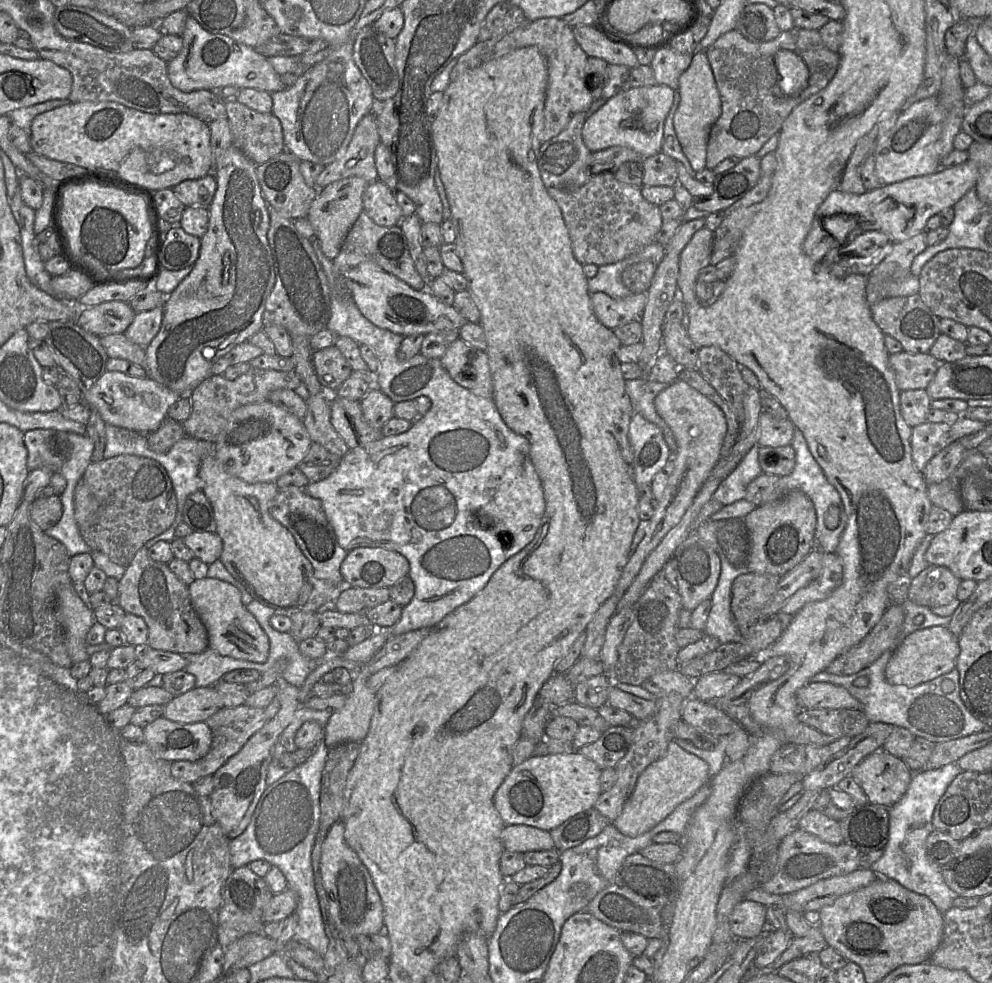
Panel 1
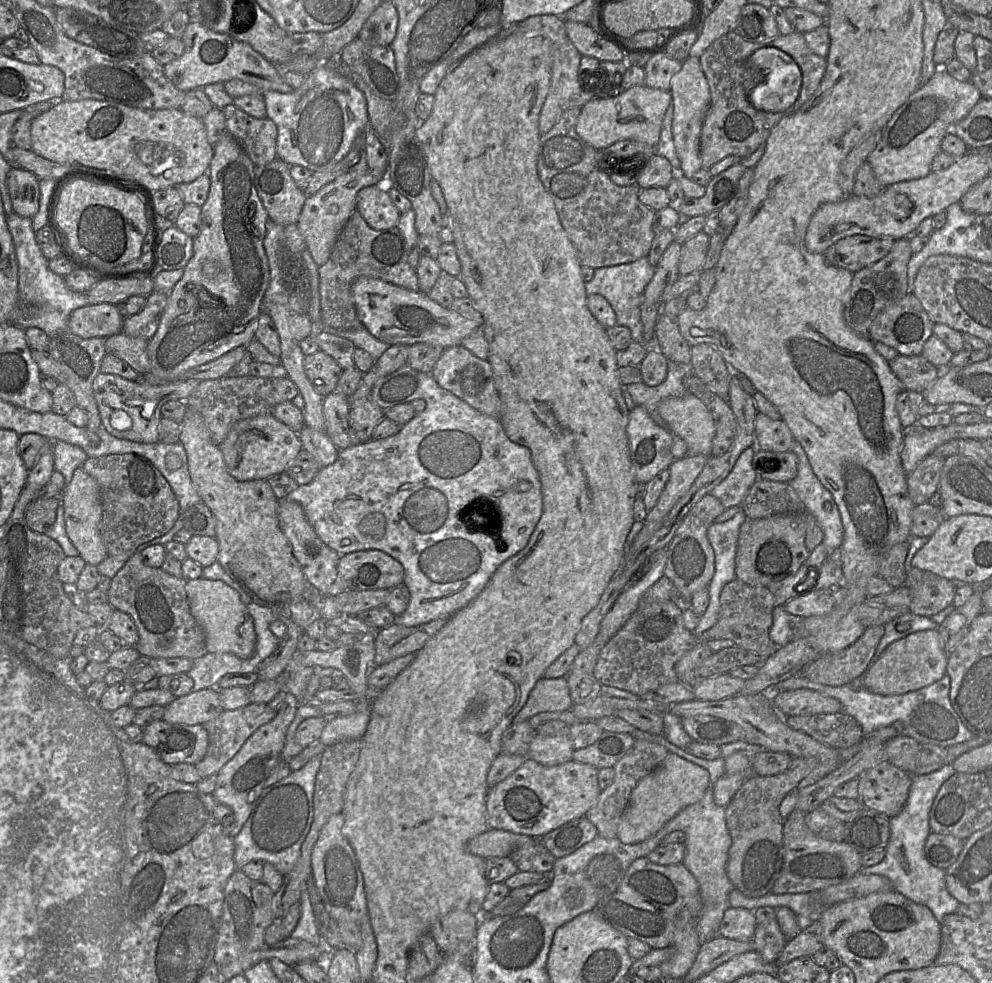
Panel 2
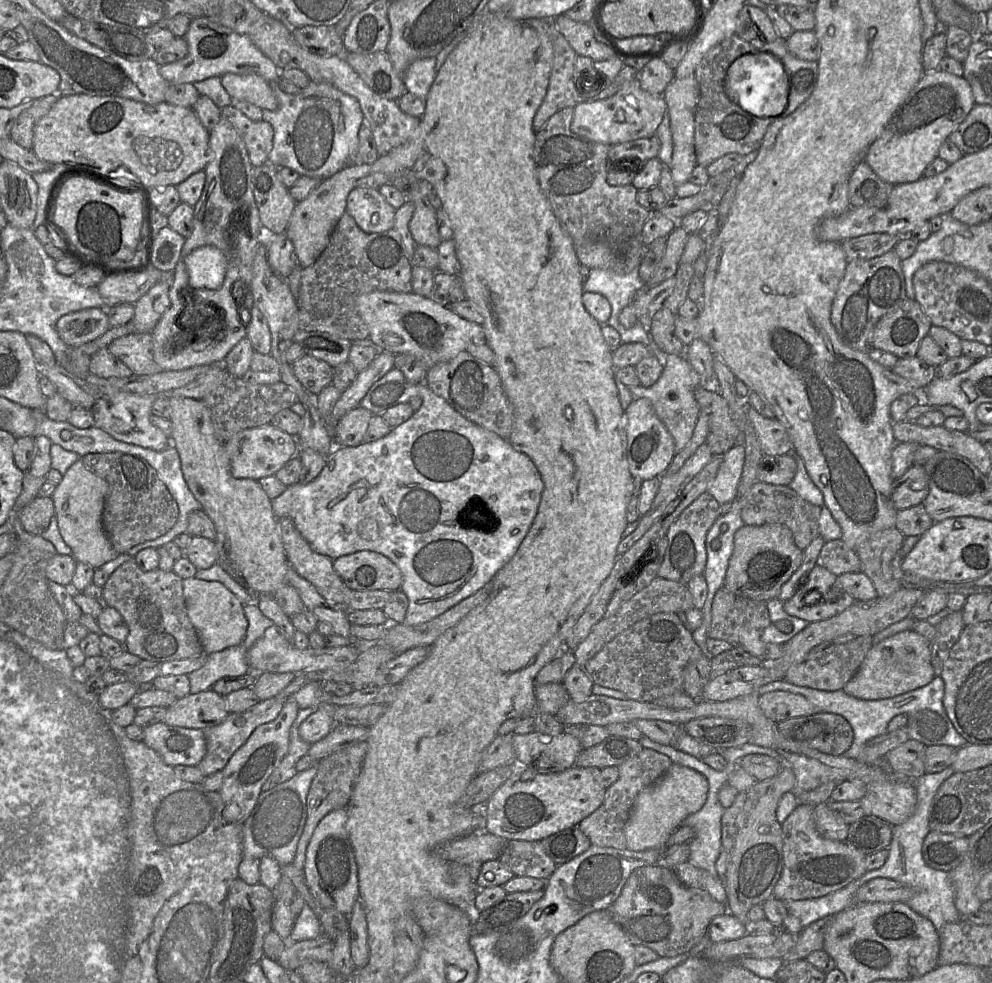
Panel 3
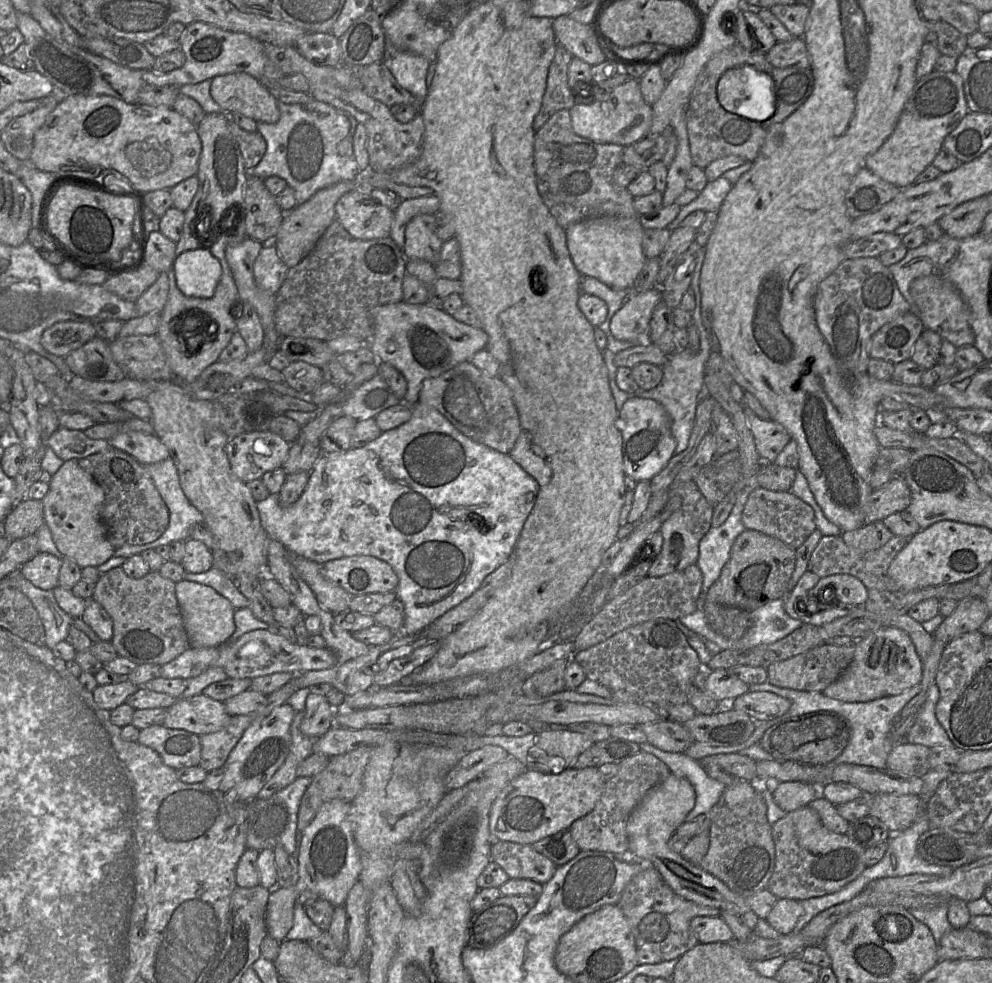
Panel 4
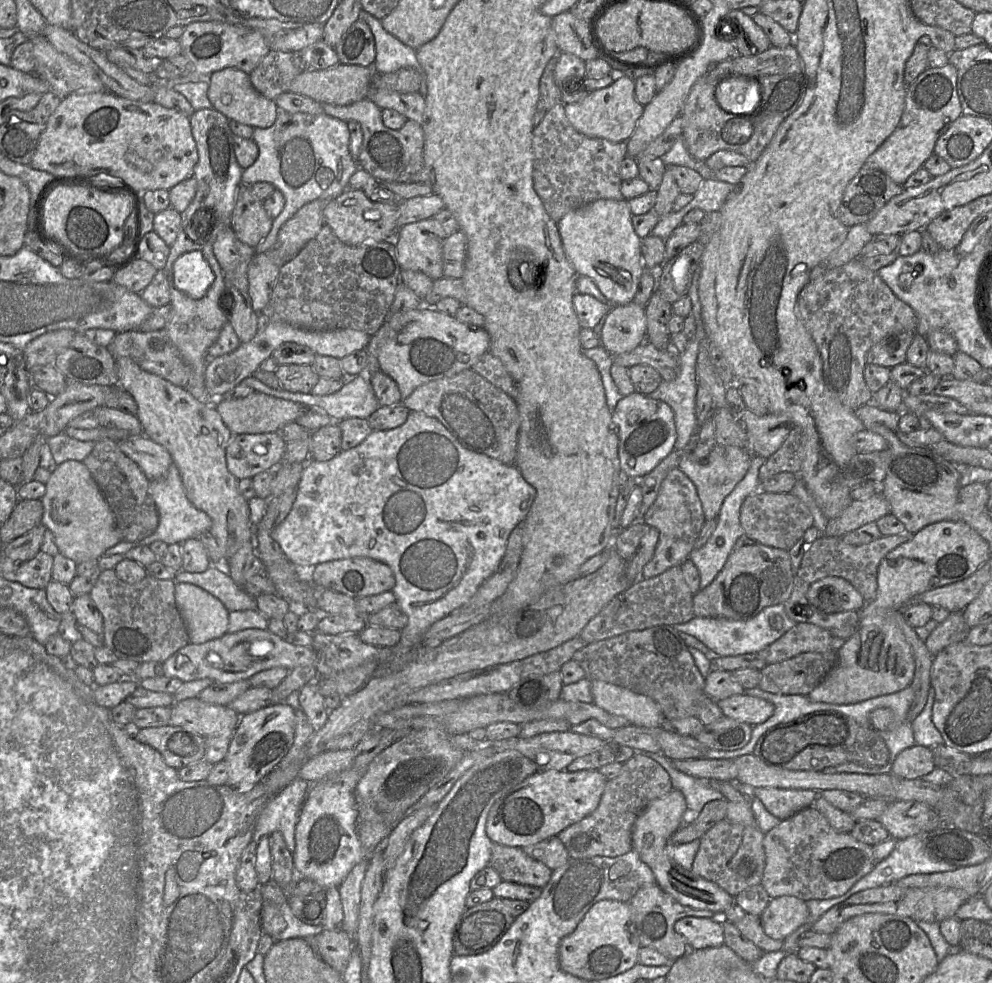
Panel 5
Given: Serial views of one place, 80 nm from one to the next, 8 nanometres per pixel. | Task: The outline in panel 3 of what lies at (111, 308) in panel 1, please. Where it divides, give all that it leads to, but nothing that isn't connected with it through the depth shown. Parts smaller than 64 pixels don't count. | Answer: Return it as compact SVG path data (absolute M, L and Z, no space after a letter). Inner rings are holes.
M86 308L62 316L56 323L59 337L68 347L91 342L110 329L108 311Z

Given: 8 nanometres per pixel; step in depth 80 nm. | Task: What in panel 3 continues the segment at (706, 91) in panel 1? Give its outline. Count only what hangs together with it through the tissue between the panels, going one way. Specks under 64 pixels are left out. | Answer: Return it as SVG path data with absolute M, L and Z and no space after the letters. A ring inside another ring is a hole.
M695 75L676 79L667 86L663 93L670 116L670 129L673 141L671 175L676 186L689 180L693 169L697 165L695 154L695 111L699 101L700 90Z

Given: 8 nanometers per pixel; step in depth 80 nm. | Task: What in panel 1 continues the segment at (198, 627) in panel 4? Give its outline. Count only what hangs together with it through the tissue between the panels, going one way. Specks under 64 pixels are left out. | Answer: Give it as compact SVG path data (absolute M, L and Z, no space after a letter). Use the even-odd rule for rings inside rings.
M217 578L195 579L188 585L191 605L206 627L208 647L223 656L264 663L269 655L269 638L255 617L245 608L240 591Z

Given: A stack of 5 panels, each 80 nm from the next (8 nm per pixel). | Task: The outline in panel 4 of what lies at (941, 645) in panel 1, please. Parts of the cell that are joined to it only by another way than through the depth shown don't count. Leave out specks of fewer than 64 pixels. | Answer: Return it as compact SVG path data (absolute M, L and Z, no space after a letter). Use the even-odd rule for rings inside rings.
M884 626L856 640L853 660L840 677L822 693L843 702L870 702L887 696L899 695L919 685L923 675L923 662L906 632L892 626Z

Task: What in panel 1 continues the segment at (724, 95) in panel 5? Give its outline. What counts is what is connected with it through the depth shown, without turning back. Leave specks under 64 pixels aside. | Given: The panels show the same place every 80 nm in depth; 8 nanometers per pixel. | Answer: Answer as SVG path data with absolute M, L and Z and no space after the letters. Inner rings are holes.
M780 50L775 55L775 64L778 72L778 93L795 96L807 86L809 71L799 56L787 50Z

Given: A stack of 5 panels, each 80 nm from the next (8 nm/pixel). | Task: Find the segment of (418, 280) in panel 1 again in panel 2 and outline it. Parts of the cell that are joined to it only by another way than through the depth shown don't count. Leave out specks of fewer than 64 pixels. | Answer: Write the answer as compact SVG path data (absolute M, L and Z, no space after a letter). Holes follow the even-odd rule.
M354 211L339 234L328 261L318 268L321 319L325 328L353 330L363 324L358 318L351 286L361 277L376 278L411 291L419 291L418 277L409 264L407 244L395 226L387 230L371 228L358 211Z

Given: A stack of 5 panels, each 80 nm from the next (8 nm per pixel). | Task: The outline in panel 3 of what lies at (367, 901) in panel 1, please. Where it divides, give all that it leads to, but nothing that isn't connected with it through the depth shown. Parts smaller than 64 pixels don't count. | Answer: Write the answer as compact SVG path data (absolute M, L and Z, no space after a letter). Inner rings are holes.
M345 808L331 811L317 825L306 851L304 864L305 883L324 908L332 908L346 917L360 898L358 870L346 830Z

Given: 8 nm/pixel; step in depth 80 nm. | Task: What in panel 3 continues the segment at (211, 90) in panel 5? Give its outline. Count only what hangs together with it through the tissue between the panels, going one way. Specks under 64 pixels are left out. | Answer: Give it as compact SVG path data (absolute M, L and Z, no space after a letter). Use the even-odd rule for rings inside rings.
M225 74L221 83L233 101L247 101L261 109L274 111L278 102L269 83L256 75Z

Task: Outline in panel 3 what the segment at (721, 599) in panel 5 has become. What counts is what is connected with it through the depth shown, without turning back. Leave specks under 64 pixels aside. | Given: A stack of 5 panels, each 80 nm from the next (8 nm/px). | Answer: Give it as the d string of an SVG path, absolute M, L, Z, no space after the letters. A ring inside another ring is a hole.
M783 524L744 525L734 536L733 554L729 560L723 587L756 601L778 598L782 586L803 561L803 550L794 542L792 531Z

